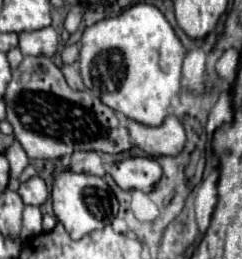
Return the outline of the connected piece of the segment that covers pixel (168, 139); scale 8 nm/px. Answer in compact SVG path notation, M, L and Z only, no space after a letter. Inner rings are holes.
M169 115L163 125L147 127L141 123L129 123L129 135L133 143L149 157L165 157L165 155L179 155L185 147L185 129L177 117Z

